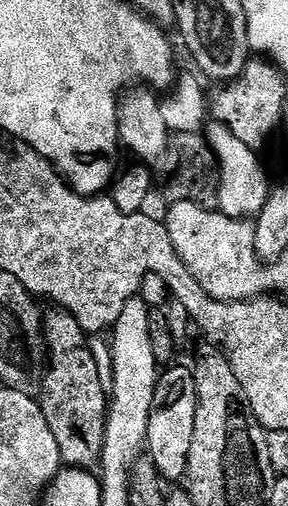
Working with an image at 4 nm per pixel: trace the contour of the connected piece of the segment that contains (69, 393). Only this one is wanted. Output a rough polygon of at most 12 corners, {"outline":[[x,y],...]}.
{"outline":[[43,319],[43,416],[66,468],[93,469],[105,444],[107,383],[87,332]]}

